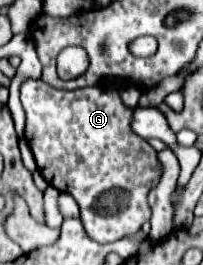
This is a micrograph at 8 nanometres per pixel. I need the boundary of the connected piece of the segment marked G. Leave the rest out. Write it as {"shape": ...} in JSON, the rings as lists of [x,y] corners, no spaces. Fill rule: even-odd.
{"shape":[[[28,78],[20,86],[20,100],[26,112],[26,142],[36,158],[44,180],[60,192],[68,192],[80,206],[80,218],[86,234],[100,242],[116,242],[124,236],[136,234],[144,222],[150,220],[148,192],[158,184],[160,162],[156,150],[130,130],[130,108],[126,108],[116,90],[100,86],[82,90],[50,88],[42,78]]]}

